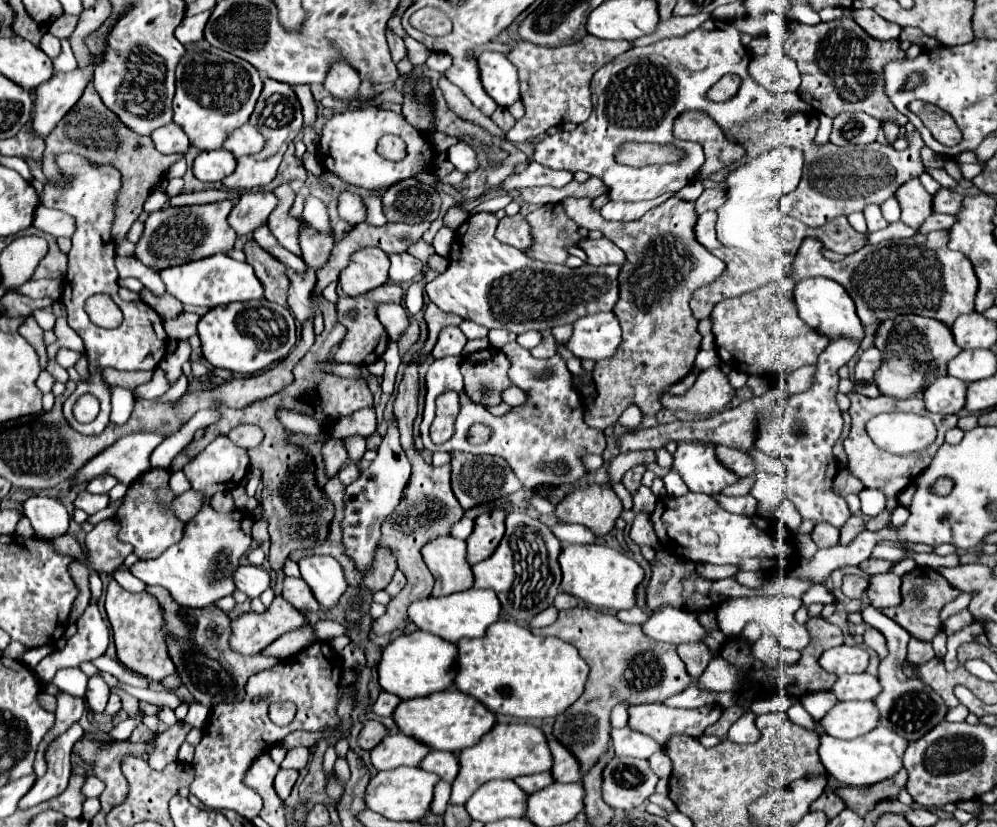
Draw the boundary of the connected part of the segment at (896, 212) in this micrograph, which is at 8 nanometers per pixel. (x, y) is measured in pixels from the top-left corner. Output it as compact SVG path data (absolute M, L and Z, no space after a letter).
M888 198L884 204L880 204L880 210L882 210L884 218L886 218L890 224L900 220L900 206L898 206L896 198Z

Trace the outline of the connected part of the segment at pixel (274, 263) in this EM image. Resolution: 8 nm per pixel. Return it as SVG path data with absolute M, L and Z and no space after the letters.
M248 242L244 246L244 252L246 252L246 262L254 268L258 280L264 286L264 298L270 302L276 302L280 306L286 306L288 278L286 278L284 264L280 264L276 258L272 258L256 242Z

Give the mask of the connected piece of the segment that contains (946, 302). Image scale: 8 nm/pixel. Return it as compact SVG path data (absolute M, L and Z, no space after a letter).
M938 230L904 240L886 240L876 246L864 246L842 262L832 262L822 256L822 246L814 238L808 238L796 254L790 278L798 282L812 276L824 276L842 284L854 300L858 318L864 326L896 318L898 314L918 314L940 320L950 328L958 316L974 312L978 278L972 274L968 258L960 252L948 250L946 242L948 232Z

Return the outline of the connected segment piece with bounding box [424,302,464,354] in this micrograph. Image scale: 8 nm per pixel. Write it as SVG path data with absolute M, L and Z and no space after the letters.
M432 302L424 310L424 320L428 324L428 340L424 344L424 354L432 350L432 346L436 344L436 338L438 338L442 328L446 328L446 326L460 326L464 322L464 318L460 318L456 314L446 314Z

